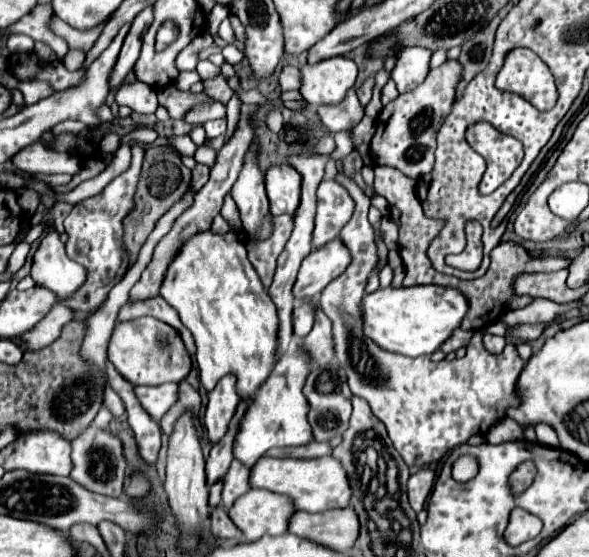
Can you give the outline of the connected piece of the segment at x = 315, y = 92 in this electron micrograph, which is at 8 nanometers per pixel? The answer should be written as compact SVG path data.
M336 55L318 63L302 65L300 93L312 105L334 105L340 103L346 91L354 85L358 69L352 59Z

